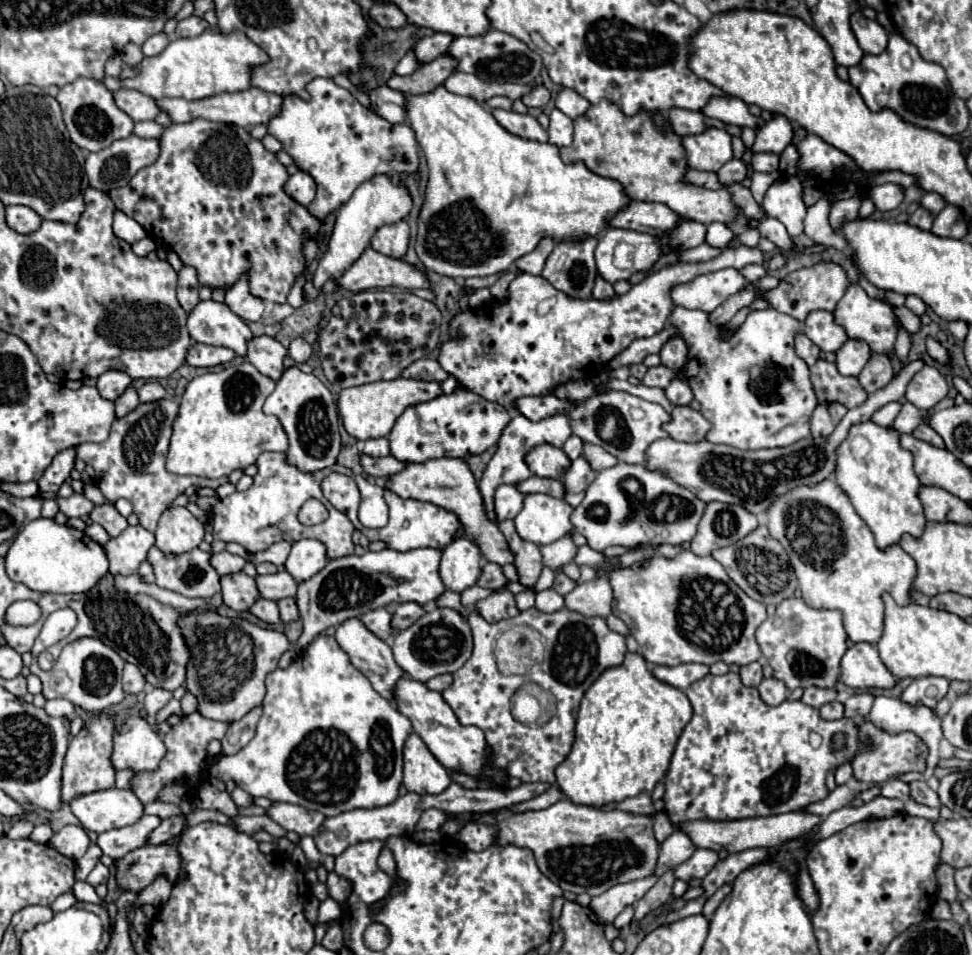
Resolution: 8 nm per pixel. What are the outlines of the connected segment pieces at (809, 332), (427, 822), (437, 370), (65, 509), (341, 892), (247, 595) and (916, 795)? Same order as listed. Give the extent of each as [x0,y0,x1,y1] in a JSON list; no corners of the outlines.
[[803,311,849,351],[417,809,449,831],[401,357,449,383],[55,493,95,519],[327,871,351,903],[221,571,259,611],[909,779,941,807]]

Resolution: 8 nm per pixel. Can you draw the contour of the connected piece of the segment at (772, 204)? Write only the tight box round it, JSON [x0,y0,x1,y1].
[763,177,807,237]

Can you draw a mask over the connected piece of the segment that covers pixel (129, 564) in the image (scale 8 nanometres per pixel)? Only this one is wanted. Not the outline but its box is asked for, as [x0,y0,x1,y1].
[105,525,155,575]

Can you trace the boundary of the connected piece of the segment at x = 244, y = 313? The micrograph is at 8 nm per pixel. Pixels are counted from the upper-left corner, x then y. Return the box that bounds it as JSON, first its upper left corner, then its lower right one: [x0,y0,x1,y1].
[225,275,265,321]

